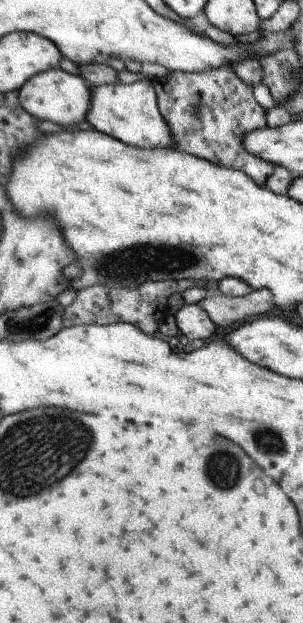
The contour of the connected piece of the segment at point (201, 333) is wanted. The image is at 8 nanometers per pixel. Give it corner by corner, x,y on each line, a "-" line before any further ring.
199,304
184,305
173,314
178,333
183,341
198,341
210,338
214,323

